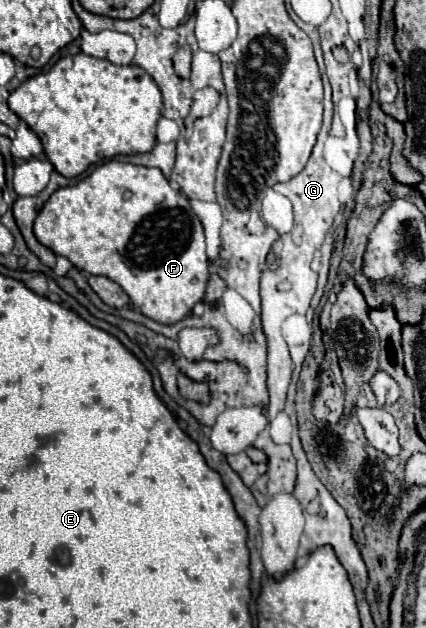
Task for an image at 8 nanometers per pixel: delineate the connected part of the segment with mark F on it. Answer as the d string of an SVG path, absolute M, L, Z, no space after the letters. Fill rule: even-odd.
M119 160L97 166L87 178L51 194L35 220L33 232L43 246L69 258L85 274L107 276L117 282L131 296L131 304L155 322L175 324L183 320L205 296L209 260L205 254L203 224L191 210L189 198L175 190L159 168Z

